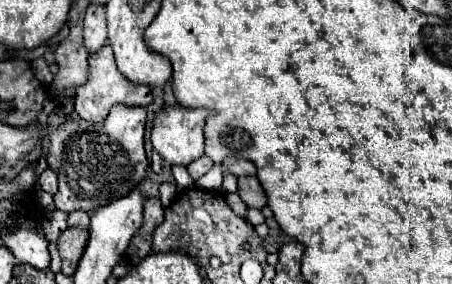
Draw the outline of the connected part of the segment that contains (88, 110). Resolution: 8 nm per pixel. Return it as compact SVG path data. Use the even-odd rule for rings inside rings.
M106 44L100 52L92 54L88 58L90 62L90 78L84 86L78 88L76 92L76 98L74 98L74 110L76 114L90 122L90 124L98 124L102 122L110 108L114 104L126 104L126 106L148 106L152 102L152 92L148 86L138 86L138 84L132 84L128 82L124 76L120 76L118 68L116 68L116 62L114 62L114 54L112 54L112 48Z

